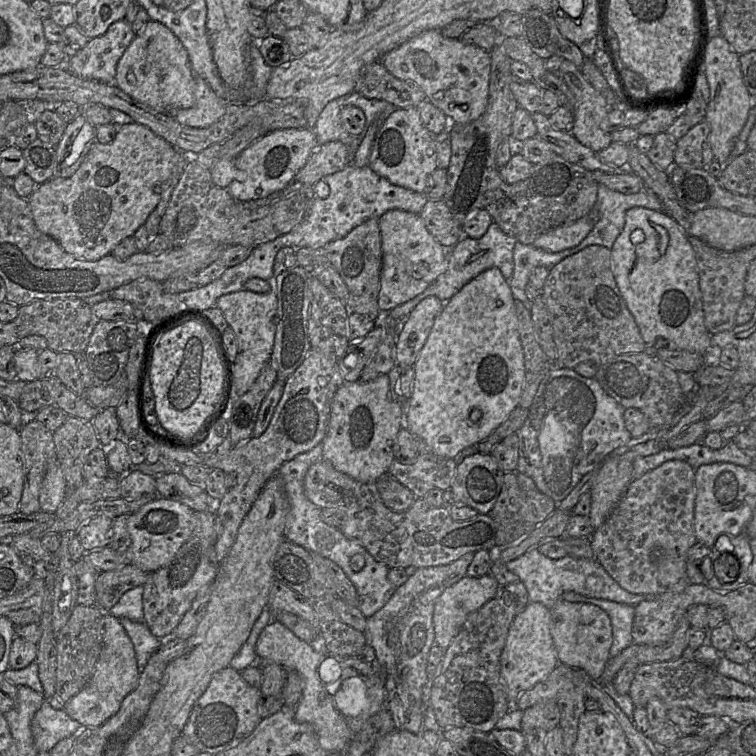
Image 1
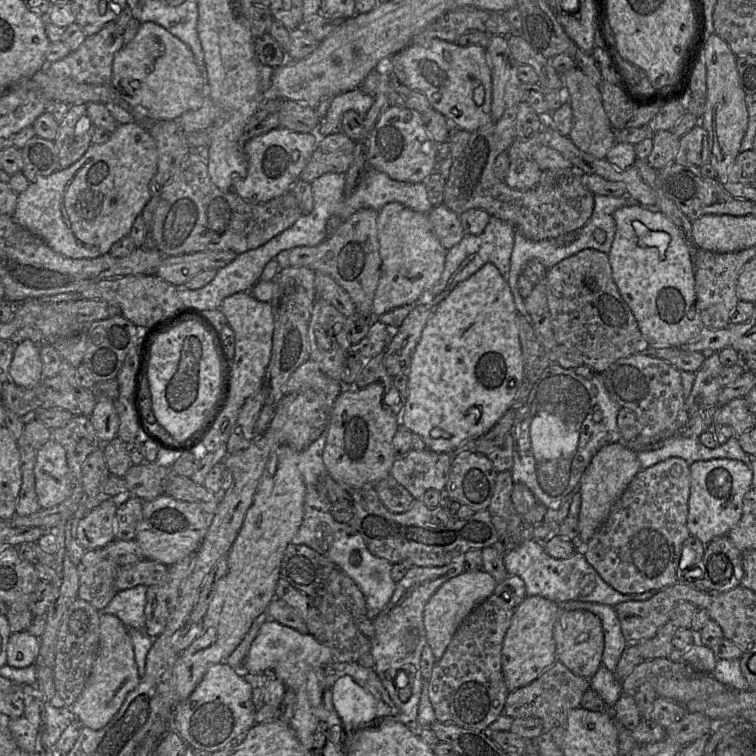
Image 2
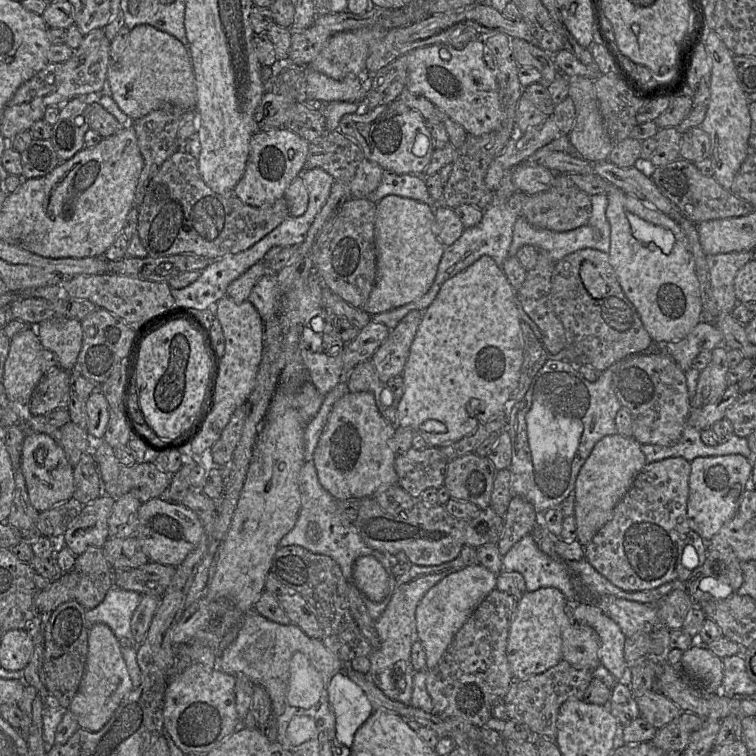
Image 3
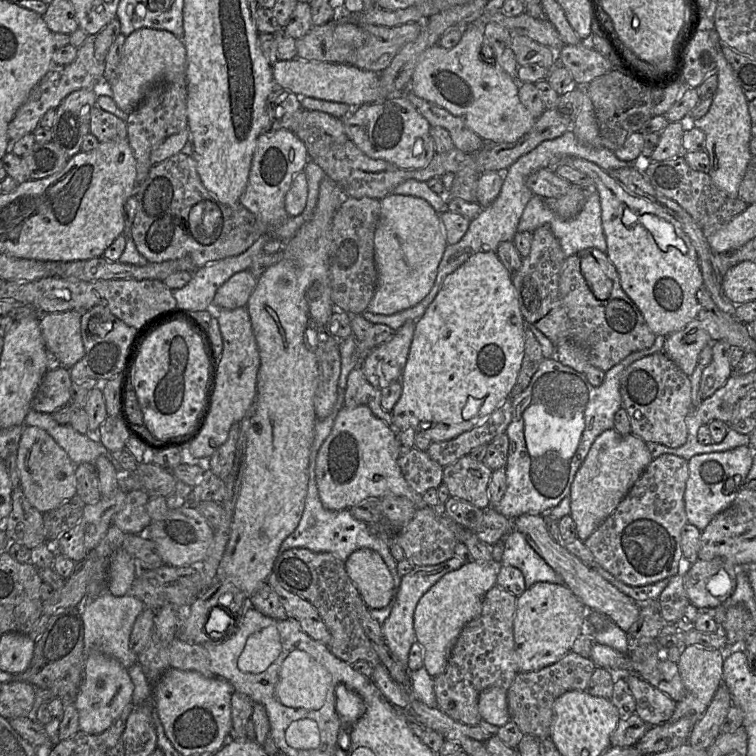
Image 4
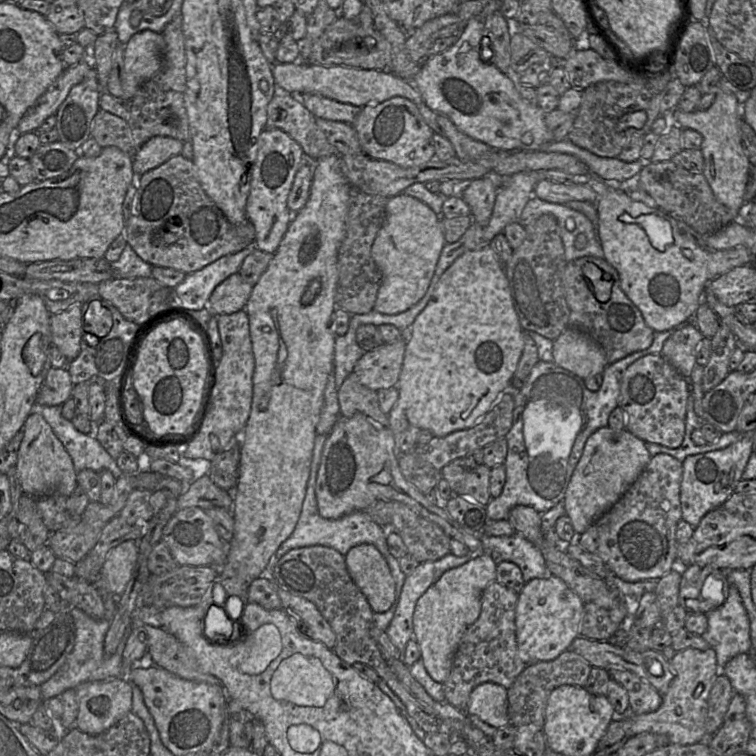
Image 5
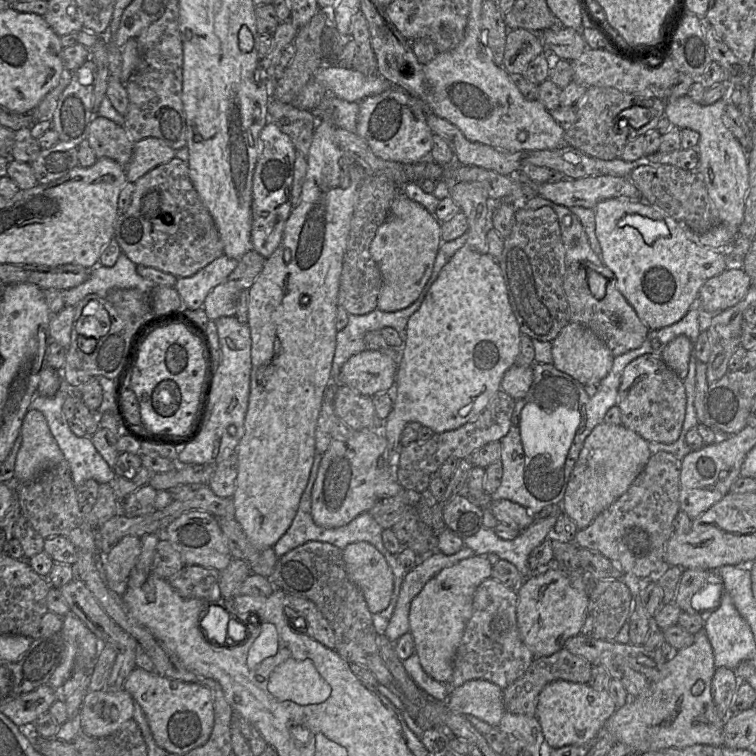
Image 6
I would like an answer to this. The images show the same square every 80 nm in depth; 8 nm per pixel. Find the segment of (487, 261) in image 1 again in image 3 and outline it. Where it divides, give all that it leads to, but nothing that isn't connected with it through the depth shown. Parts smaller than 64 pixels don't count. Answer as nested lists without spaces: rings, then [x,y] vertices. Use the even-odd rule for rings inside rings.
[[[513,168],[505,169],[499,188],[494,192],[490,205],[483,210],[481,221],[469,228],[465,228],[462,235],[451,245],[444,248],[443,255],[438,265],[435,280],[430,289],[418,300],[387,312],[371,315],[372,320],[385,324],[390,330],[396,328],[399,322],[412,310],[425,311],[436,298],[441,286],[449,278],[455,276],[472,265],[480,257],[490,256],[502,268],[504,261],[509,256],[509,249],[513,240],[513,228],[518,218],[508,206],[509,198],[517,191],[512,182]]]

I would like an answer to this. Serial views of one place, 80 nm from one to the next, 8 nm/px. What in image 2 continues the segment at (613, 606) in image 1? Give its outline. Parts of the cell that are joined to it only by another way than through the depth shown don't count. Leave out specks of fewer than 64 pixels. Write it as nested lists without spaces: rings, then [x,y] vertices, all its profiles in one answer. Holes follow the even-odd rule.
[[[567,601],[559,606],[561,610],[586,610],[599,617],[604,633],[602,664],[612,673],[615,673],[620,657],[628,643],[622,633],[620,621],[614,607],[582,601]]]

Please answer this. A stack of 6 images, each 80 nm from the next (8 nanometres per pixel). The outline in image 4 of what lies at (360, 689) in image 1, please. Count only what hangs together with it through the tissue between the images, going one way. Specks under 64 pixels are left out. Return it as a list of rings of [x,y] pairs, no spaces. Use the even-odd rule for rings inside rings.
[[[340,683],[335,689],[336,711],[343,723],[343,729],[338,735],[338,742],[342,749],[348,750],[350,745],[349,728],[365,711],[363,699],[354,691]]]

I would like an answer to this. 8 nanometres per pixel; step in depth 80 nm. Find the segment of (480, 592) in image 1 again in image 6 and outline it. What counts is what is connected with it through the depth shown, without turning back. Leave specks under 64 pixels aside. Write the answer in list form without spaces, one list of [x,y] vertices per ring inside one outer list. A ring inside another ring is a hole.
[[[484,555],[442,569],[413,599],[410,607],[410,631],[423,670],[434,680],[447,684],[452,678],[454,659],[467,622],[473,613],[473,599],[479,585],[492,577],[493,565]]]

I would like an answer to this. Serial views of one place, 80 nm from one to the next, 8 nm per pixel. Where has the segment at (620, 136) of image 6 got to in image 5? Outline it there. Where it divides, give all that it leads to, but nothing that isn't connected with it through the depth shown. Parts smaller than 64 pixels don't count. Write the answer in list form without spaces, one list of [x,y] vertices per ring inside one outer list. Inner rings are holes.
[[[615,81],[598,82],[583,90],[580,110],[567,139],[600,157],[616,158],[633,138],[644,137],[650,133],[652,124],[659,116],[659,94],[650,92],[645,86],[630,86]],[[636,111],[646,112],[645,126],[642,129],[628,128],[622,132],[616,131],[619,119]]]

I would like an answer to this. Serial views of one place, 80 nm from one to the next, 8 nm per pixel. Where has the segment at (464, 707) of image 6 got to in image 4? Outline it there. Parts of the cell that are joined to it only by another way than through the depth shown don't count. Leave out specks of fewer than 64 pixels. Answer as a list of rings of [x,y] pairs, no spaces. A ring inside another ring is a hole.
[[[489,687],[483,690],[478,699],[478,709],[482,720],[497,727],[510,721],[507,691],[500,687]]]

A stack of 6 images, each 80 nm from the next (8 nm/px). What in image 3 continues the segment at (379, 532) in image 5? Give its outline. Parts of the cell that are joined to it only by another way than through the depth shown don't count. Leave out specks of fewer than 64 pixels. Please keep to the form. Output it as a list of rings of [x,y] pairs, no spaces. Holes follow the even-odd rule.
[[[339,382],[324,396],[323,403],[317,414],[305,425],[304,461],[299,474],[301,508],[294,527],[281,539],[279,548],[298,545],[314,554],[329,556],[339,565],[344,577],[348,581],[352,581],[353,565],[357,558],[369,555],[374,556],[383,565],[389,577],[389,592],[383,601],[376,603],[365,598],[369,615],[376,621],[380,618],[394,595],[397,577],[393,573],[393,567],[398,561],[393,555],[374,550],[364,542],[355,524],[346,519],[342,514],[340,501],[334,498],[320,484],[314,464],[314,452],[327,425],[329,415],[335,403],[348,392],[347,383]]]

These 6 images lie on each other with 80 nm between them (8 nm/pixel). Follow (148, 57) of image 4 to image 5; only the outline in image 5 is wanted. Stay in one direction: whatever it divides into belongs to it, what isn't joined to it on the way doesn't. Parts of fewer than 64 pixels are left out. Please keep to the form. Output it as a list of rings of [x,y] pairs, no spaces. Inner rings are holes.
[[[143,30],[124,45],[122,99],[128,103],[138,88],[161,68],[163,37],[161,33]]]

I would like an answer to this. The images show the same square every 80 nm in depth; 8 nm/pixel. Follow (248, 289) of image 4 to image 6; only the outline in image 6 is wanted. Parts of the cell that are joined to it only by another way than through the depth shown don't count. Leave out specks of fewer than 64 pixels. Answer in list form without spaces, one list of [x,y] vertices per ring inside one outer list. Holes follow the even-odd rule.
[[[227,280],[213,288],[203,304],[208,319],[215,321],[222,316],[235,316],[240,292],[240,289]]]

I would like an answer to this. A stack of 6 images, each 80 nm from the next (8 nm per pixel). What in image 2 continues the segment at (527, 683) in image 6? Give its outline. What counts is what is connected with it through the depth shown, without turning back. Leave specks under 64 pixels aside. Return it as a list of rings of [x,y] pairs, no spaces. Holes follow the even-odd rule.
[[[557,660],[552,667],[532,683],[508,693],[504,714],[513,719],[539,718],[543,723],[544,733],[550,734],[555,744],[562,750],[568,714],[581,706],[583,695],[590,687],[590,679],[574,674]]]

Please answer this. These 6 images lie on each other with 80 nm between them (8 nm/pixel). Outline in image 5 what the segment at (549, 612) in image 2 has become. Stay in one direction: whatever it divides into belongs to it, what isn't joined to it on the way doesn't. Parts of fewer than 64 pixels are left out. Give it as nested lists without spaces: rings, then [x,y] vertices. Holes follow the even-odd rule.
[[[552,575],[547,579],[532,579],[525,583],[518,594],[515,612],[516,639],[519,652],[526,664],[556,659],[564,651],[571,649],[573,641],[581,635],[585,603],[560,578]]]

